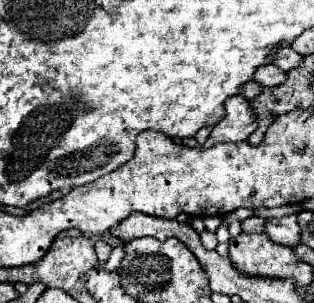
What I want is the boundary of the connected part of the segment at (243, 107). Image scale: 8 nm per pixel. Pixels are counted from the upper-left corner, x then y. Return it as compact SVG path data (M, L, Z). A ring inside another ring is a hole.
M232 96L224 104L224 118L212 126L212 132L204 146L214 146L218 142L246 142L246 138L256 130L256 120L248 108L244 96Z

